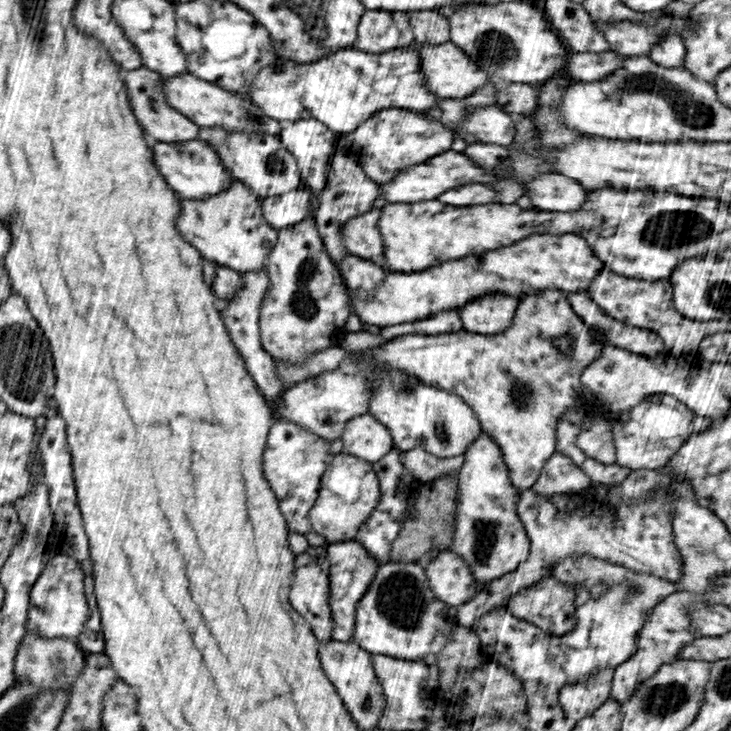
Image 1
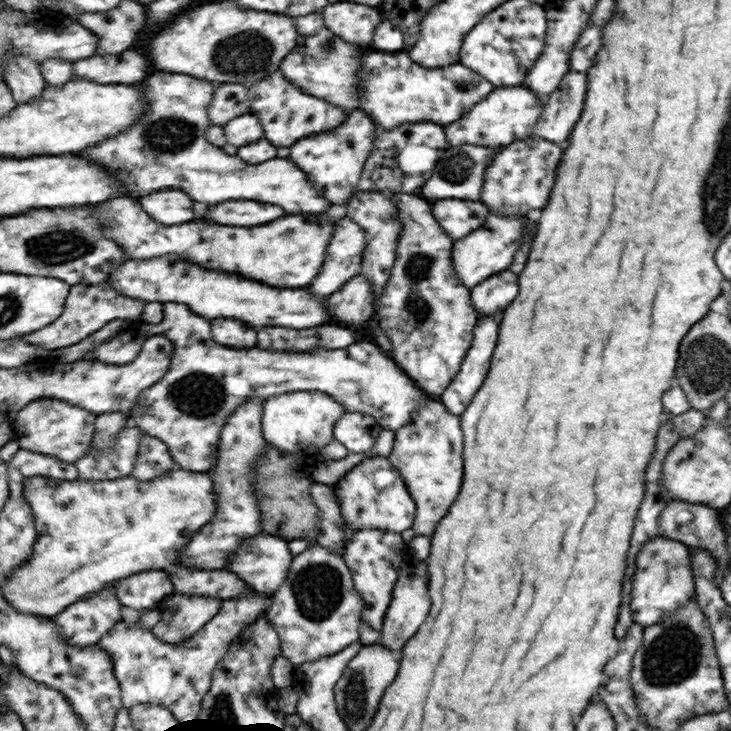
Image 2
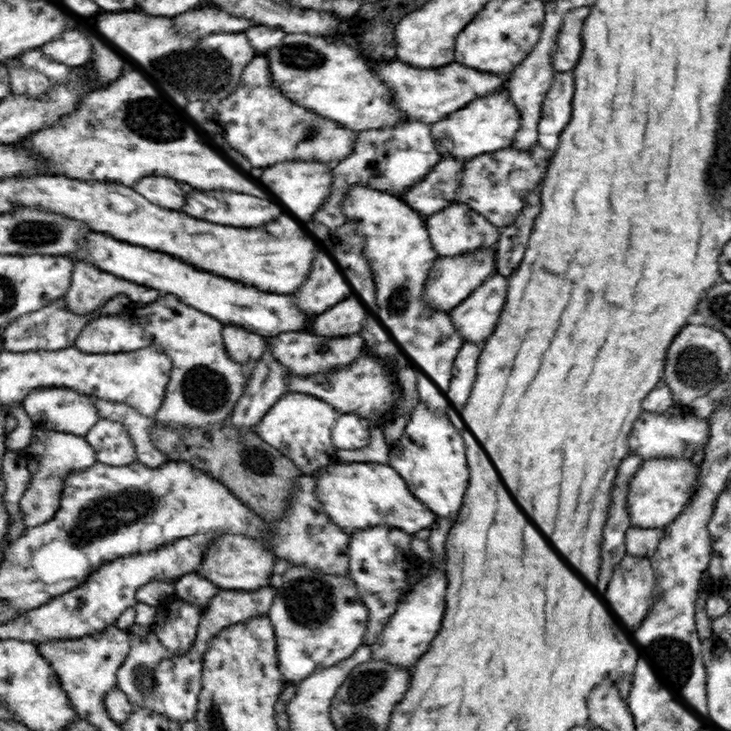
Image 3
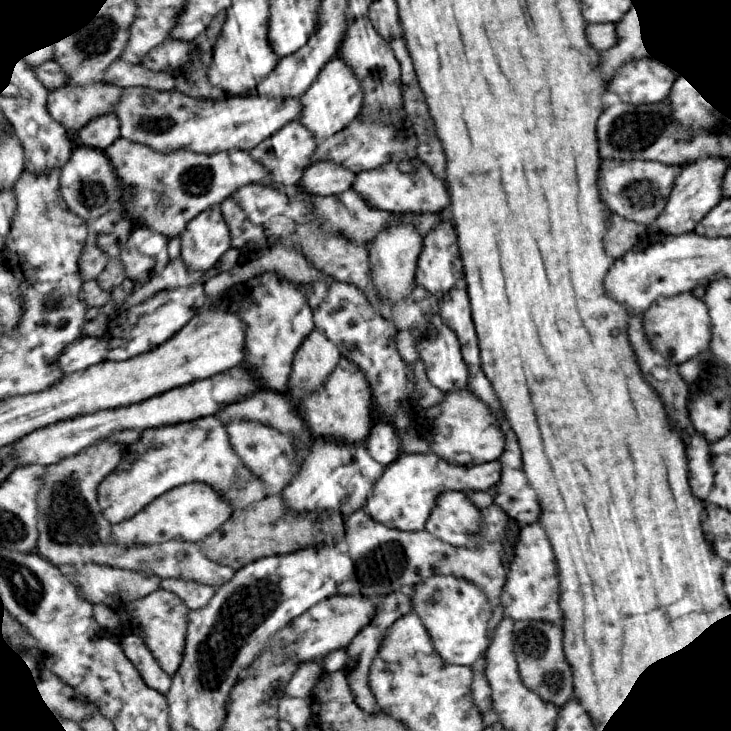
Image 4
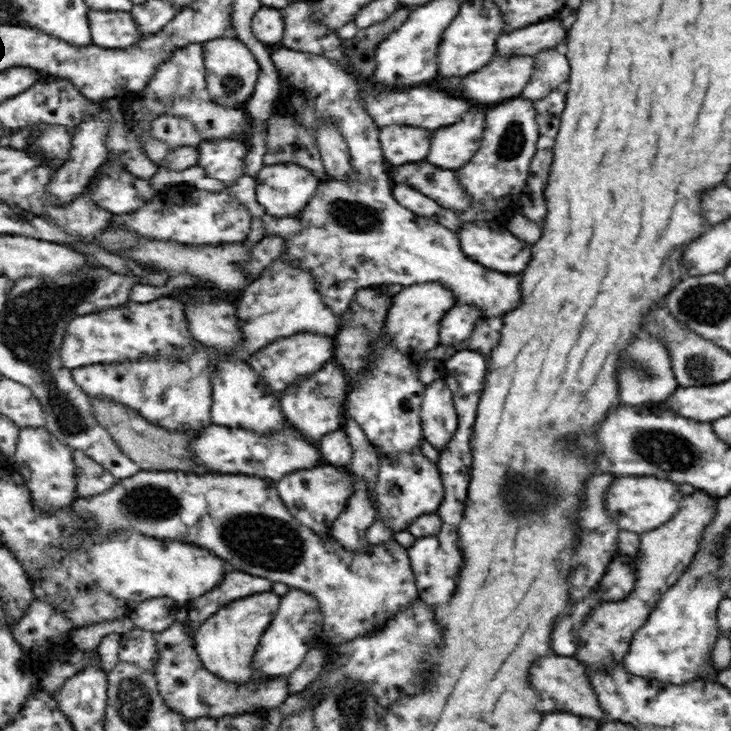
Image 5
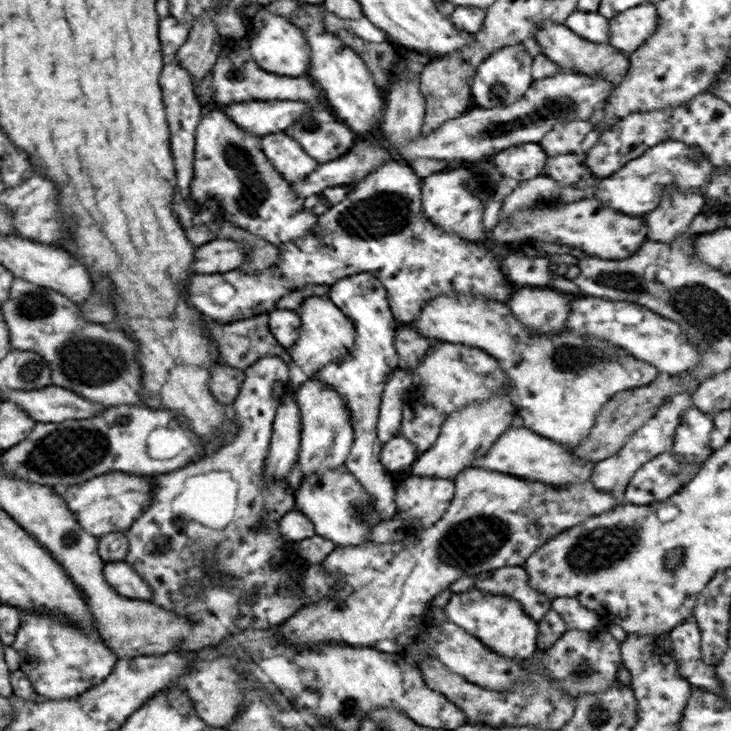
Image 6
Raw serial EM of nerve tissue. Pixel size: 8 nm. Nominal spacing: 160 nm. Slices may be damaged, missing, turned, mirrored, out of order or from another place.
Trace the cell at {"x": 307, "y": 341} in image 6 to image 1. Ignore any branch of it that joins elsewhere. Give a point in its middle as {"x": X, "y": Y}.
{"x": 230, "y": 231}

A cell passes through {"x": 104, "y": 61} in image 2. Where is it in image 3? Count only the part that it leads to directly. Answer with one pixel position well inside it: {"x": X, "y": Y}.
{"x": 73, "y": 49}

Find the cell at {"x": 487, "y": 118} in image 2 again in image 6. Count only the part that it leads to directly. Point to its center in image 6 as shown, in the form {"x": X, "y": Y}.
{"x": 287, "y": 158}

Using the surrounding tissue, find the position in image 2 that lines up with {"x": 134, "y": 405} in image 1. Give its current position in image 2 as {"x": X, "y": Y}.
{"x": 599, "y": 402}

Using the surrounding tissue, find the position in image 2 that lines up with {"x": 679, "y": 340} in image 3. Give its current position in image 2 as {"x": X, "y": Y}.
{"x": 684, "y": 335}

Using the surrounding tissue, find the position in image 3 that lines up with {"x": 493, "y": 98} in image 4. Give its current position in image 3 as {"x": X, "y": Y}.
{"x": 603, "y": 221}

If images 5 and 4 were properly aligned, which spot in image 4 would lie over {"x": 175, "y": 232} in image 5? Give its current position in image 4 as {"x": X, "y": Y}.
{"x": 132, "y": 358}

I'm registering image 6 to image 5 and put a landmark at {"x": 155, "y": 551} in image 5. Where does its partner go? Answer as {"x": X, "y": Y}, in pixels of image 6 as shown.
{"x": 575, "y": 551}

